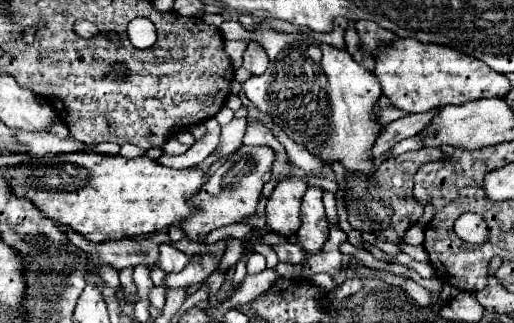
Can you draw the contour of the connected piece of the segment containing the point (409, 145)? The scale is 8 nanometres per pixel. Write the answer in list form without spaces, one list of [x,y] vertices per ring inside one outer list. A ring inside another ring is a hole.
[[[412,137],[412,139],[400,141],[398,145],[394,145],[388,155],[390,155],[390,157],[396,157],[396,155],[400,155],[400,153],[404,153],[404,151],[414,151],[414,149],[420,149],[420,147],[422,147],[420,137]]]

